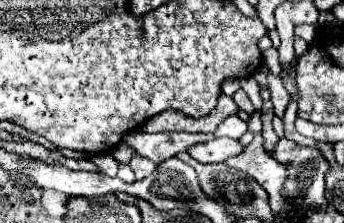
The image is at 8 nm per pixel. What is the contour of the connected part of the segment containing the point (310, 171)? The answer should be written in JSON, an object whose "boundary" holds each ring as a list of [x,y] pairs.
{"boundary":[[[280,139],[274,153],[276,161],[282,161],[290,171],[290,181],[286,181],[286,193],[306,201],[306,205],[322,205],[324,199],[324,173],[328,171],[328,161],[318,149],[300,147],[290,139]]]}

